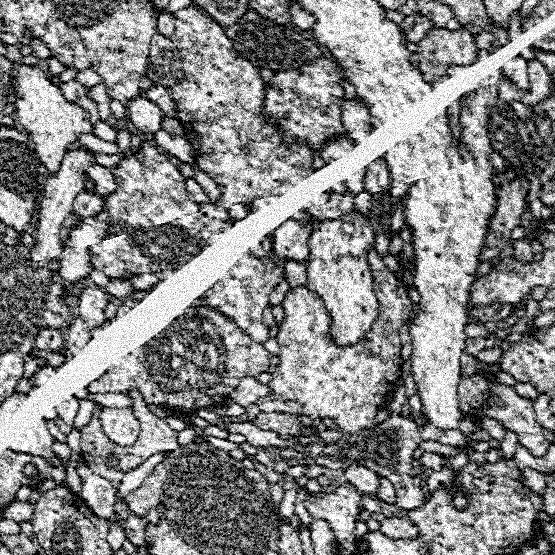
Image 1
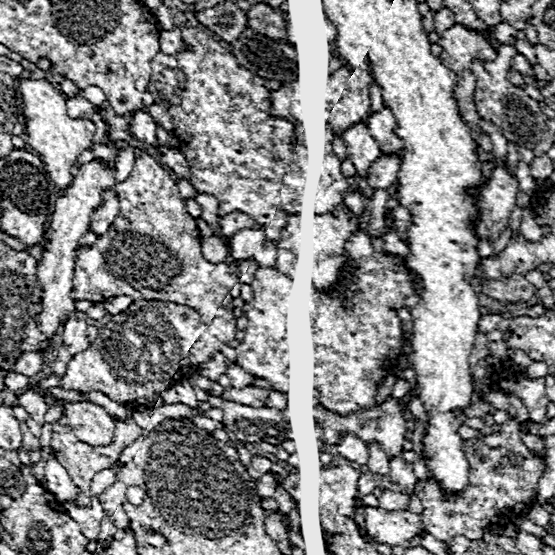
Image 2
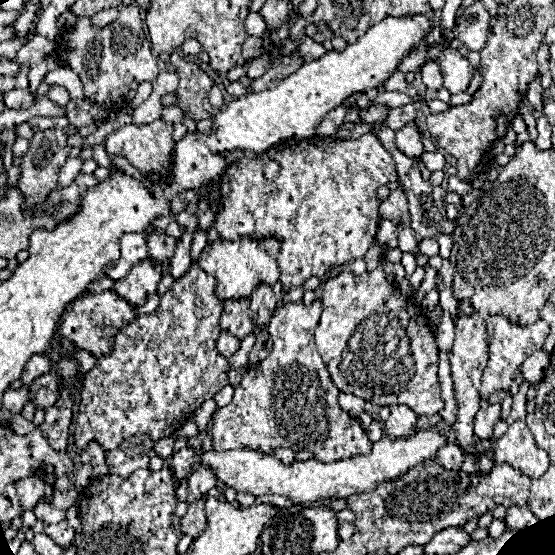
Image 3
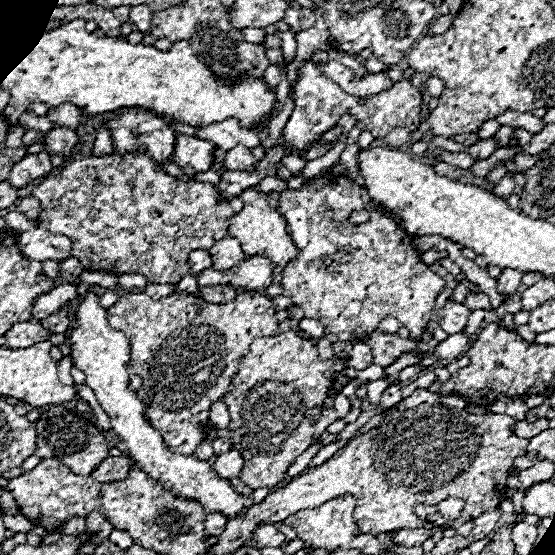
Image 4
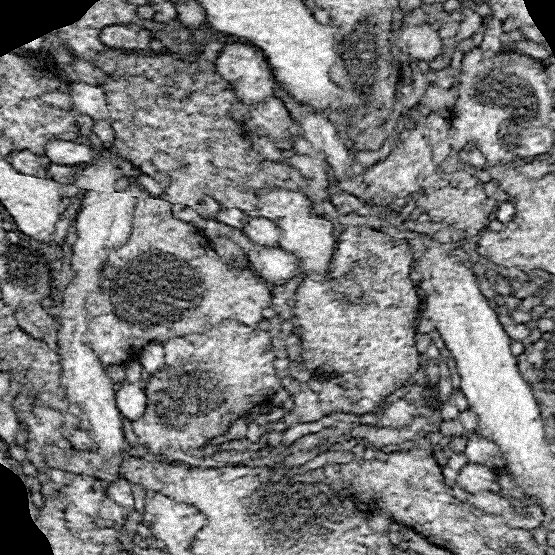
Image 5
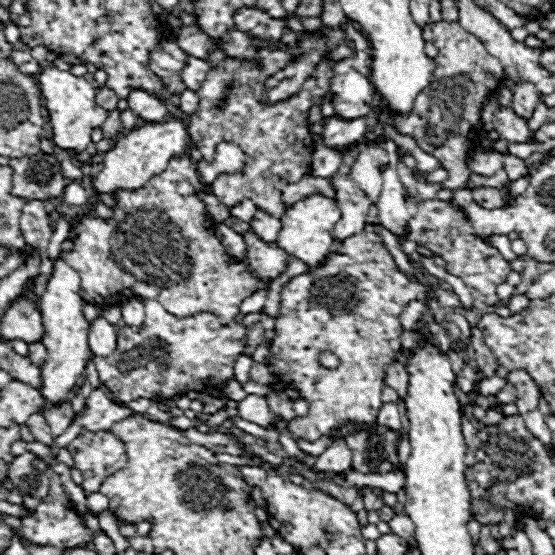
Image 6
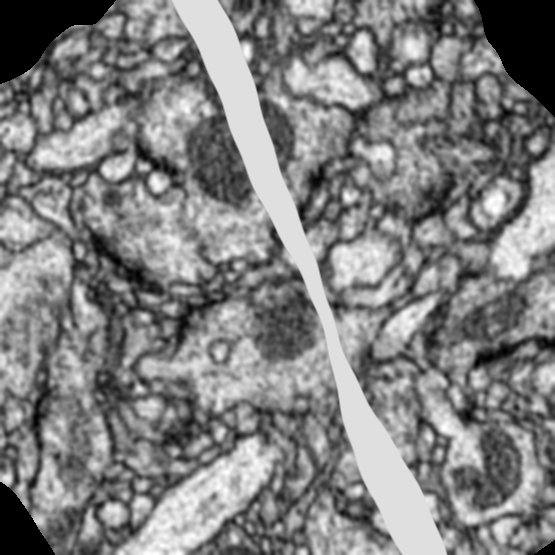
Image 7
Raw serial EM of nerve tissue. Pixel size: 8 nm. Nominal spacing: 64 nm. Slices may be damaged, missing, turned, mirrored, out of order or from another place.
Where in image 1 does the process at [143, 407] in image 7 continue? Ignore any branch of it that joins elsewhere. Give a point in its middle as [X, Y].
[363, 479]

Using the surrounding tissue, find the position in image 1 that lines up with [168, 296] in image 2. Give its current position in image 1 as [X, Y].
[213, 303]

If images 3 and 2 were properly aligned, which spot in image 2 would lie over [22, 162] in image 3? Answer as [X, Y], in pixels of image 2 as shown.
[521, 94]

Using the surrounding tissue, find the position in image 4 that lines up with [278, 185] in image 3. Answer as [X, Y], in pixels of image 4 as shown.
[347, 231]

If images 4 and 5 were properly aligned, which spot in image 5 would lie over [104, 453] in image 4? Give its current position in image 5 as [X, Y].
[39, 306]

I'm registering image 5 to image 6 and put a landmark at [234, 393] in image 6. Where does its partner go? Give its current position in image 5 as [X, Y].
[283, 400]

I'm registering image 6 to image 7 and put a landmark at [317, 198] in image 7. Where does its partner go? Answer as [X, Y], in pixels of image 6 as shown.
[227, 235]

